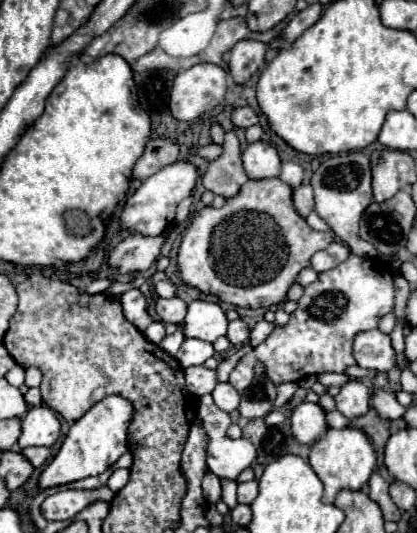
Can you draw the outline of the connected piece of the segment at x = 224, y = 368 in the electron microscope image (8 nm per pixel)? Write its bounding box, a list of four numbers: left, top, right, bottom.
[215,345,251,383]

